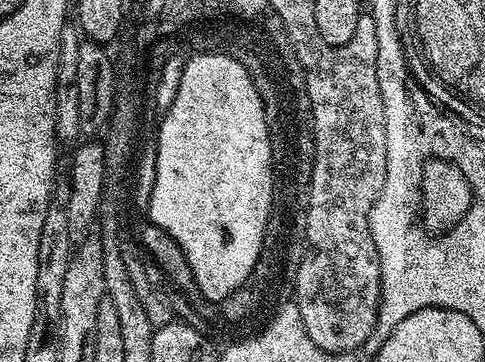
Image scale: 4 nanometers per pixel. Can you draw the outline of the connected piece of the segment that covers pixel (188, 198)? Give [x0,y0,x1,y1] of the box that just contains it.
[145,50,271,300]

